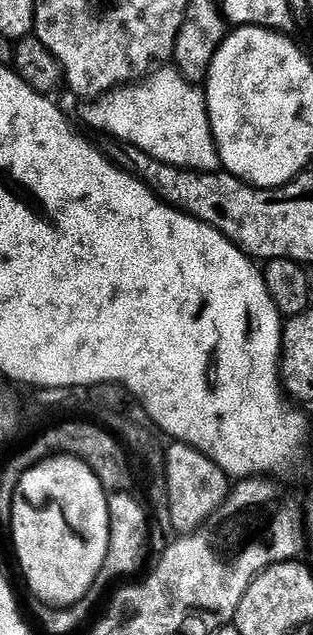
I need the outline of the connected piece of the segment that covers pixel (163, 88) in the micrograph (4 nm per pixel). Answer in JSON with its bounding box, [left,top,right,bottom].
[84,68,220,172]

